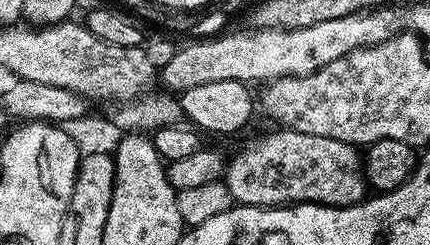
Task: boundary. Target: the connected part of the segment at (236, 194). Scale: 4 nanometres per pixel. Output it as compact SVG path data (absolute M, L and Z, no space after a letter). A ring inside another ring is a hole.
M275 130L268 136L251 140L235 157L225 164L225 183L232 201L252 208L281 208L293 204L328 204L344 208L359 204L369 192L367 174L363 170L363 156L354 144L337 142L333 138L317 138L317 134L301 134L290 130Z

